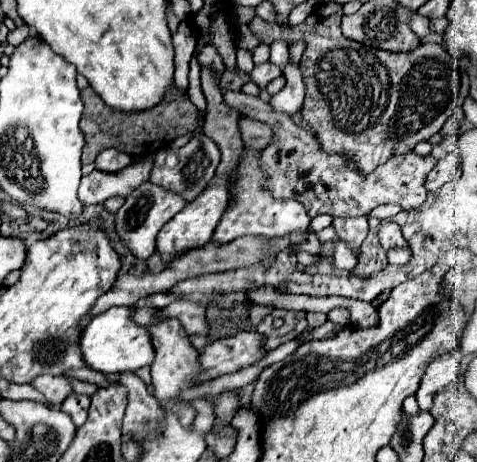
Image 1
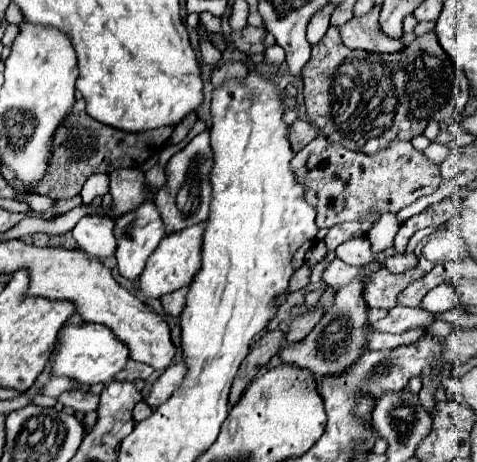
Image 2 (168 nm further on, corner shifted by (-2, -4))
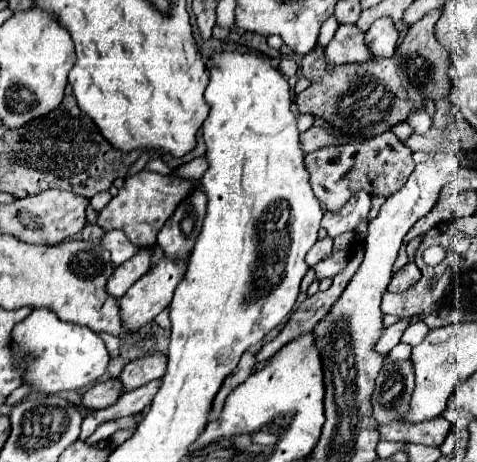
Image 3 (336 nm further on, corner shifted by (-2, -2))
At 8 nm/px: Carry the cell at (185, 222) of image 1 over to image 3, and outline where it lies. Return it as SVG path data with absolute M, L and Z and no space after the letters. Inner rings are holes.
M164 257L156 267L152 267L142 279L138 279L122 299L118 299L120 307L120 319L122 319L122 333L136 333L140 327L150 323L162 309L166 309L172 301L174 289L180 283L180 277L186 273L188 261L168 261Z

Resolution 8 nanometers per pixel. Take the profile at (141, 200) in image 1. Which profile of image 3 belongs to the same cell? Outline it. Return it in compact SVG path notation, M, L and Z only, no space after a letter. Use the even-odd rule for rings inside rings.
M140 249L140 253L136 257L132 257L132 261L126 261L124 265L116 267L114 273L108 277L106 283L106 291L120 299L144 273L148 273L148 269L152 267L152 249Z

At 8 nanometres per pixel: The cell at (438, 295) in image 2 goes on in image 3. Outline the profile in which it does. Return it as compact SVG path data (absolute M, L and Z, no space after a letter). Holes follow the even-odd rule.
M410 317L410 319L400 319L400 321L398 321L396 325L392 325L392 327L386 327L386 329L382 331L380 339L376 341L374 351L380 353L380 355L386 355L394 345L398 345L402 331L404 331L410 323L416 323L416 321L418 321L418 317Z

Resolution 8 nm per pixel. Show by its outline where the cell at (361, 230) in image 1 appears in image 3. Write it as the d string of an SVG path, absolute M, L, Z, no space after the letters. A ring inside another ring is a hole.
M362 189L356 193L356 197L352 197L340 211L324 213L322 219L322 227L328 231L328 237L332 239L346 233L346 231L354 231L360 219L368 219L368 211L370 211L370 197L366 197L368 193Z

